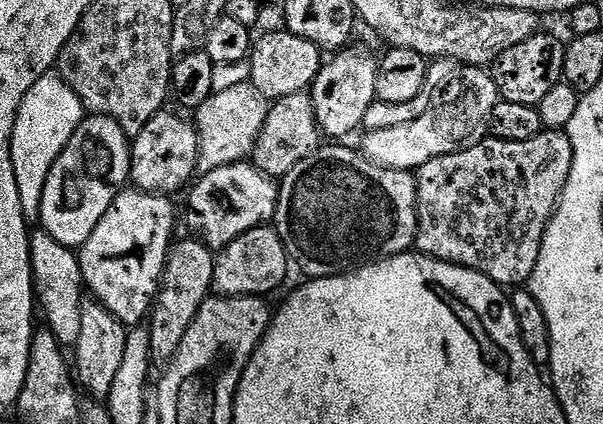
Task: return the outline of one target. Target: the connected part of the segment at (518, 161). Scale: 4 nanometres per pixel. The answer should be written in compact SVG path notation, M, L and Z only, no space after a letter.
M542 129L540 134L536 134L531 140L522 142L504 142L492 136L486 136L475 148L467 148L458 154L451 156L439 156L427 164L423 164L421 169L416 171L417 179L417 241L416 249L422 254L427 254L431 258L438 258L444 262L454 262L456 266L466 266L472 270L483 272L489 279L502 288L517 288L528 283L529 278L535 272L535 264L541 255L543 248L543 236L549 227L549 222L553 218L561 200L561 194L565 190L565 185L569 179L569 173L573 167L573 149L571 140L565 130Z

